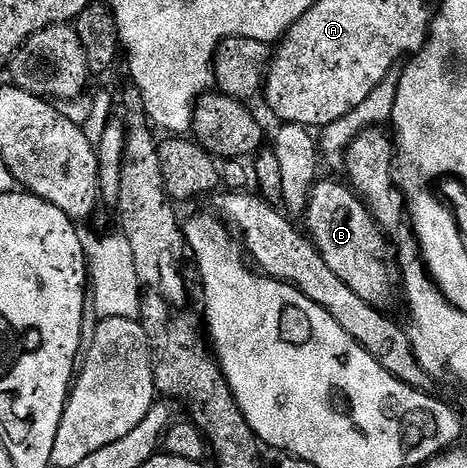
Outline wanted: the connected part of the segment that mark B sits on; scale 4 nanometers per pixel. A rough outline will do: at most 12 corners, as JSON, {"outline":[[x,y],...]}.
{"outline":[[317,180],[306,233],[384,311],[402,281],[388,234],[347,184]]}

